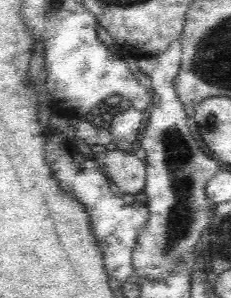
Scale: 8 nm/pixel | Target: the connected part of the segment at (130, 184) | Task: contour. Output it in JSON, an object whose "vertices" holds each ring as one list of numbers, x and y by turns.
{"vertices":[[106,151,103,154,91,154,100,159,106,177,125,195,136,195,144,191,146,183,146,164,135,153,124,151]]}

